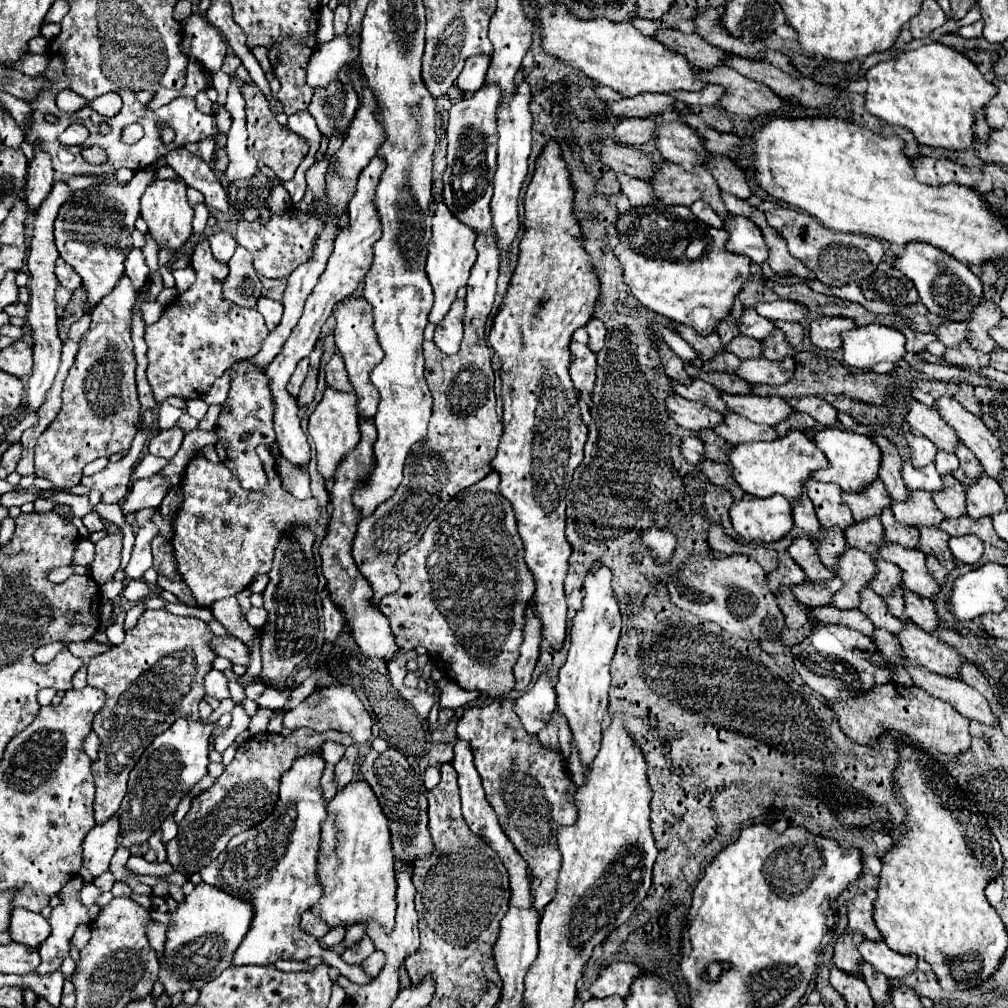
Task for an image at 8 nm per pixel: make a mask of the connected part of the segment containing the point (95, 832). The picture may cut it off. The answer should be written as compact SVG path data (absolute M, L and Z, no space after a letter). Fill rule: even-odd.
M117 815L87 833L83 841L83 867L91 873L93 879L97 879L109 869L109 861L117 849L117 835L119 835Z

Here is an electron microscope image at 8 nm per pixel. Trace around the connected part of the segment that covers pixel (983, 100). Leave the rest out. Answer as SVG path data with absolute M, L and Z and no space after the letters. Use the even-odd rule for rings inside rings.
M927 43L919 49L897 49L889 61L881 61L871 67L865 75L867 91L865 91L865 109L891 123L901 125L913 131L915 139L921 145L929 147L945 147L945 149L967 149L973 145L973 111L981 111L989 99L997 93L995 85L985 81L979 69L959 51L943 45L943 43Z

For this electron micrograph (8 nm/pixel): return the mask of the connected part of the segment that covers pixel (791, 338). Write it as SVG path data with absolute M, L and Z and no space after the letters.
M773 321L779 331L785 333L791 347L797 347L803 341L803 327L799 323L787 323L787 321Z

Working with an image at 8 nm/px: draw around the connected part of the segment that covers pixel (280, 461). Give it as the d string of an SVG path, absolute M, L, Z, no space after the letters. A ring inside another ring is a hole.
M277 457L275 461L277 465L277 473L281 477L281 483L283 487L293 493L293 497L297 499L309 499L311 497L311 489L309 489L309 475L305 469L299 469L299 467L293 467L287 459L283 457Z

